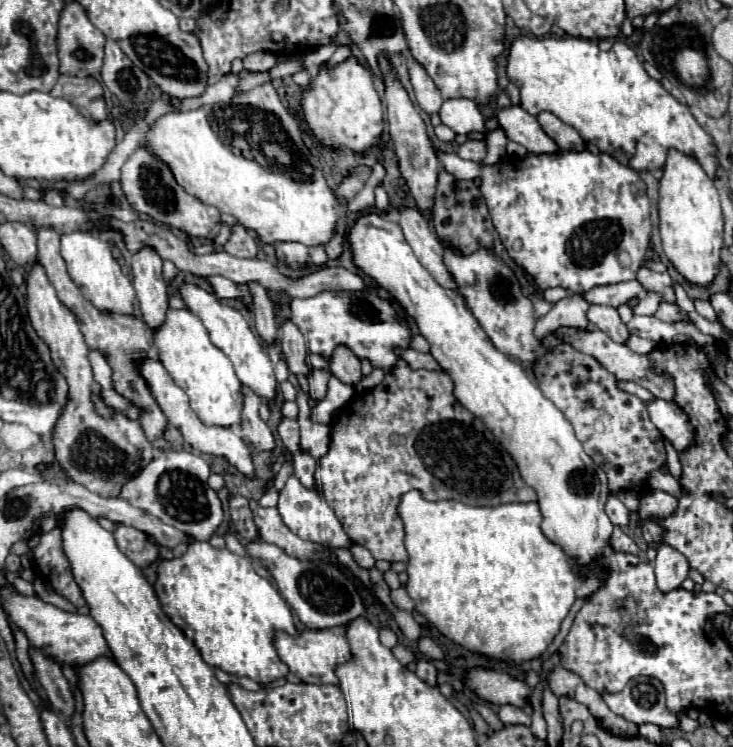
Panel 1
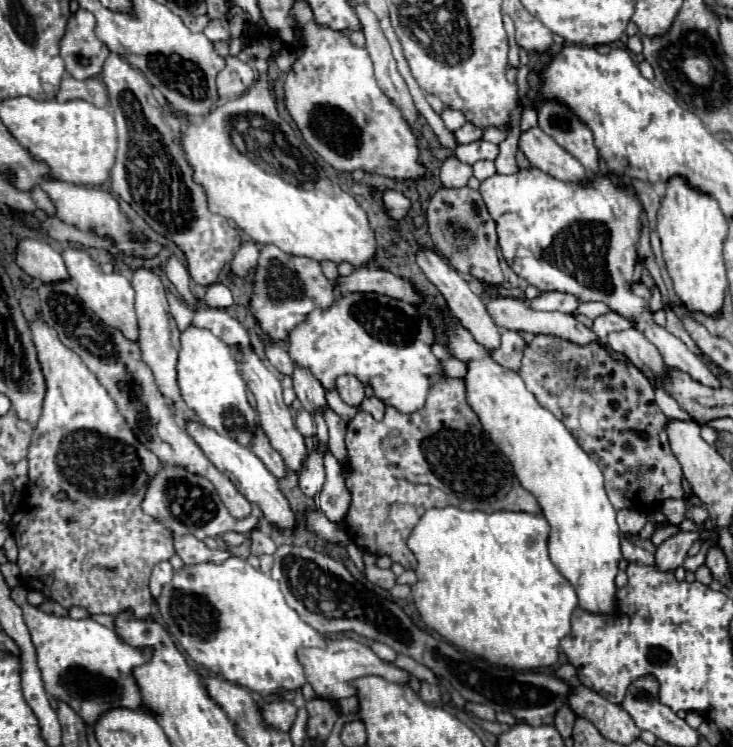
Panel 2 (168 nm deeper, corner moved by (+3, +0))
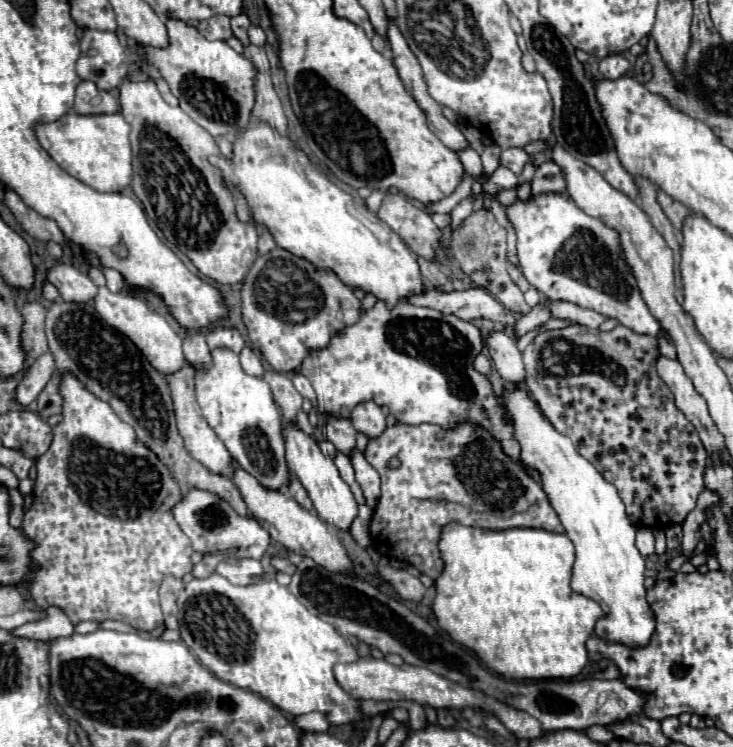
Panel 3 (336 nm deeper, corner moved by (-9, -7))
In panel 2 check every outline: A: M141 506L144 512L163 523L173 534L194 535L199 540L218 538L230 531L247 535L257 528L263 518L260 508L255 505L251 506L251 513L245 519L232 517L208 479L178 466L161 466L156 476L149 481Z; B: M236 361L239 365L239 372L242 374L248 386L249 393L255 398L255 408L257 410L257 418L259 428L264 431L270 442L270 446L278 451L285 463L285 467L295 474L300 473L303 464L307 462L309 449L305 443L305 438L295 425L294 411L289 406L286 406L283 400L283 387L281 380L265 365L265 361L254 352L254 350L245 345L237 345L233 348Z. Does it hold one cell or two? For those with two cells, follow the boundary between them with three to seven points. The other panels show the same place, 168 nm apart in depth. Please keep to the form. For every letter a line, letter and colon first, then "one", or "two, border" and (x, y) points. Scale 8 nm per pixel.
A: one
B: one

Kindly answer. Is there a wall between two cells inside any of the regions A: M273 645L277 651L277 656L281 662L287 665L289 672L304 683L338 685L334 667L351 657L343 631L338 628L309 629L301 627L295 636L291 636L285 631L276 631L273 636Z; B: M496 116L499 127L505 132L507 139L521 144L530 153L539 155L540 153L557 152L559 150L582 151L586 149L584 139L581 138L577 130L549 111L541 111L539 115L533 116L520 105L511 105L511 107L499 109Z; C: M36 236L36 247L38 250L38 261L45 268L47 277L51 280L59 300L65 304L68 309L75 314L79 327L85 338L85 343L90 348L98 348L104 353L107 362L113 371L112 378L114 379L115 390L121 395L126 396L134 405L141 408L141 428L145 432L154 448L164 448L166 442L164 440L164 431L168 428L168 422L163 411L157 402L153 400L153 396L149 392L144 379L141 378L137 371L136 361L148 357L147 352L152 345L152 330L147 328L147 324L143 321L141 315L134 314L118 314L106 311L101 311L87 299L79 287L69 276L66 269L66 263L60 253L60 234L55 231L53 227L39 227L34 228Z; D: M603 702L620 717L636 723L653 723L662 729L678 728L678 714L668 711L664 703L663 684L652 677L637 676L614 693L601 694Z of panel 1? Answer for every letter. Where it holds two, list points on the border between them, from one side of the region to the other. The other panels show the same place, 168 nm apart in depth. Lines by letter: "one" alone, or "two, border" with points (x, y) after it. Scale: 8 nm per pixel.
A: one
B: two, border (536, 116), (536, 121), (540, 128), (560, 149)
C: one
D: one

